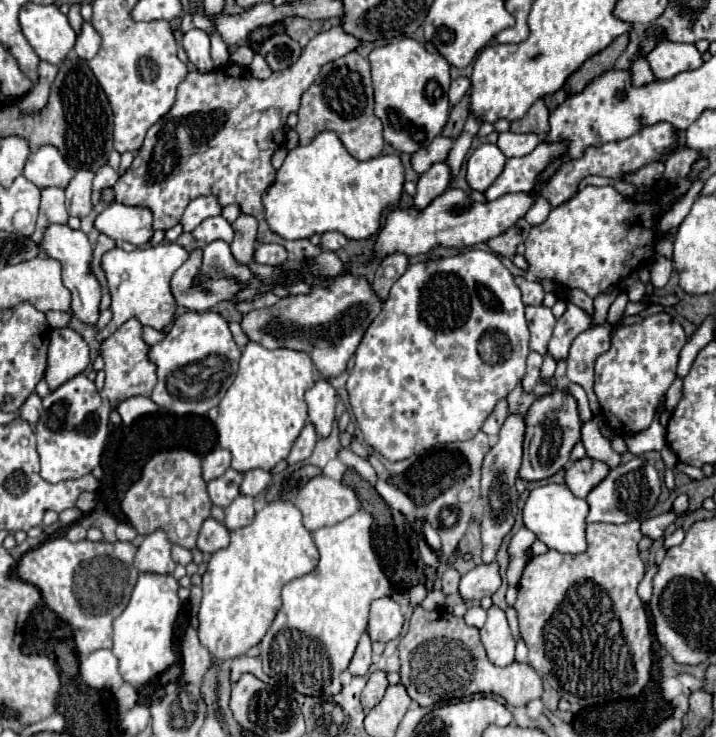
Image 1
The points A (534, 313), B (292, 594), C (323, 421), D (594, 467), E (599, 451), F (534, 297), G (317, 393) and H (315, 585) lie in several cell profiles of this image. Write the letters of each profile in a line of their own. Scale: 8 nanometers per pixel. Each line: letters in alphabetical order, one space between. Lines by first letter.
A
B H
C G
D
E
F

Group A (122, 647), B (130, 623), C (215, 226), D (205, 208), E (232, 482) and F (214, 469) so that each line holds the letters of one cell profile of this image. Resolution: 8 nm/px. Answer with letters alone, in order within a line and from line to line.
A B
C
D
E
F

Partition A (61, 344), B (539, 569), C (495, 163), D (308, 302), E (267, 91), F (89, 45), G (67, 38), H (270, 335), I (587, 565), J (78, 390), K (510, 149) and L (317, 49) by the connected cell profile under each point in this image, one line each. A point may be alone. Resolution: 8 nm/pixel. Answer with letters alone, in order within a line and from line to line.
A
B I
C
D H
E L
F
G
J
K

